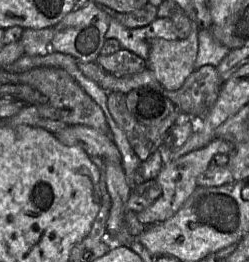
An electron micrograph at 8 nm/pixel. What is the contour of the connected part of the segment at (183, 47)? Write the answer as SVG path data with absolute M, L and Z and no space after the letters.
M192 23L187 39L165 40L155 38L149 41L149 55L146 69L151 71L160 85L166 90L180 88L195 70L198 54L197 24Z

